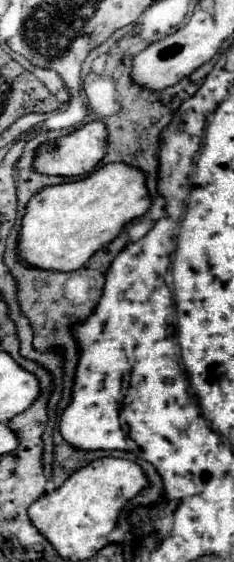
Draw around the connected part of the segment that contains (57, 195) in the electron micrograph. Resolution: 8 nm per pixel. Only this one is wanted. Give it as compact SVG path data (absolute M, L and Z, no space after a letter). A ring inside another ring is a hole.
M109 163L85 179L47 187L33 195L23 217L19 257L29 267L49 271L75 271L83 267L95 251L109 245L123 227L145 215L151 197L145 185L145 173L127 163Z

